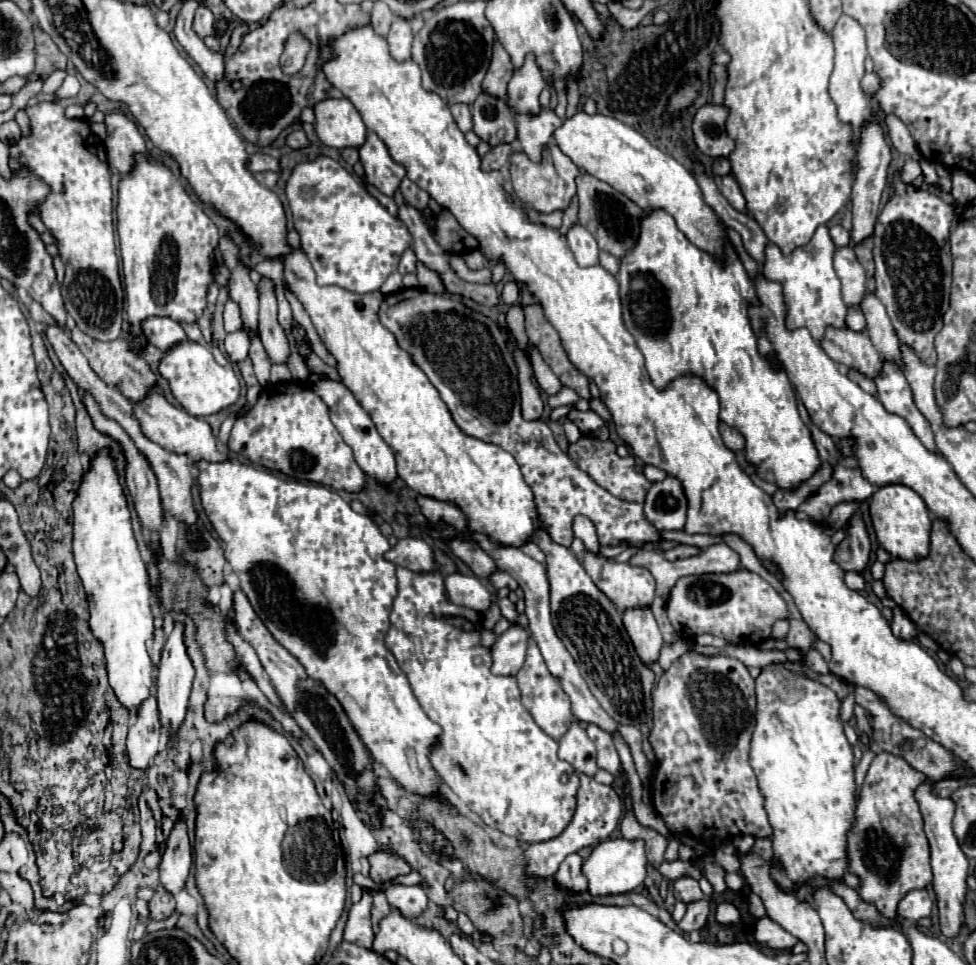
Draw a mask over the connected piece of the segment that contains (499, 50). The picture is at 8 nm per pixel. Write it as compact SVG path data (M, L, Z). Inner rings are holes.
M495 38L493 42L493 58L491 58L491 66L487 70L487 76L483 80L483 90L491 96L497 98L505 98L507 96L507 82L513 76L513 62L511 56L505 52L505 48L501 46L501 42Z

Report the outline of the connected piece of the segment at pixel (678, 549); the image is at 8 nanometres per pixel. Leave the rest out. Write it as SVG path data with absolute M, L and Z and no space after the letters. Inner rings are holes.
M681 544L681 546L675 546L671 550L667 550L663 556L667 560L677 560L677 558L689 558L689 556L695 556L695 554L701 554L703 548L699 546L687 546L687 544Z

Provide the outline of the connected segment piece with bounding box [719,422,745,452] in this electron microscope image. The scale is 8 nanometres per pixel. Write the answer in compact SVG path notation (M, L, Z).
M721 422L721 424L719 424L719 430L721 430L721 438L723 438L723 442L725 442L727 448L731 448L731 450L735 450L735 452L745 448L745 438L743 438L735 428L731 428L731 426L727 426L725 422Z

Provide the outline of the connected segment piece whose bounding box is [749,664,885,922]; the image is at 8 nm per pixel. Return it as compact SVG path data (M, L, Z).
M769 664L761 668L761 674L755 678L755 692L757 692L757 714L755 714L757 724L751 740L749 764L755 770L759 788L765 796L765 810L773 826L771 842L773 842L775 858L783 866L783 870L771 866L771 874L775 882L783 890L791 890L793 882L803 882L813 874L827 876L831 880L831 890L847 902L847 906L855 912L859 920L885 922L871 904L865 904L859 898L857 890L851 890L841 884L841 878L847 872L845 834L855 814L853 750L843 734L843 722L839 720L841 700L827 686L815 680L807 680L805 676L789 670L783 664Z

